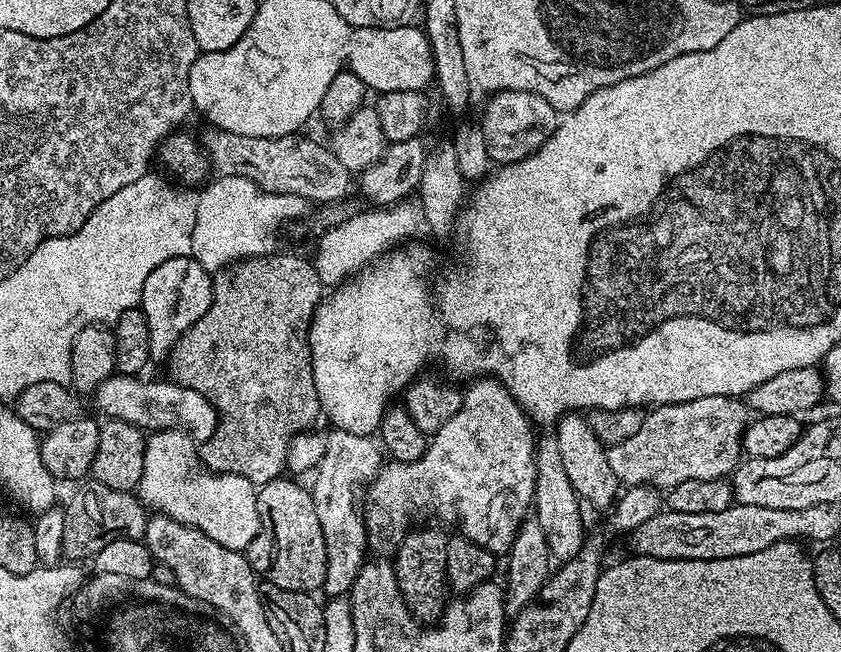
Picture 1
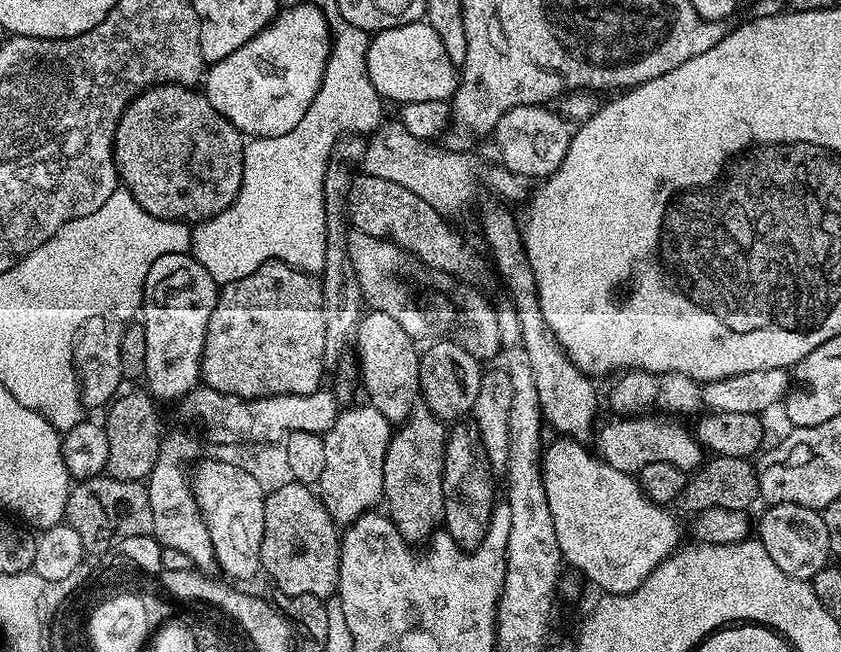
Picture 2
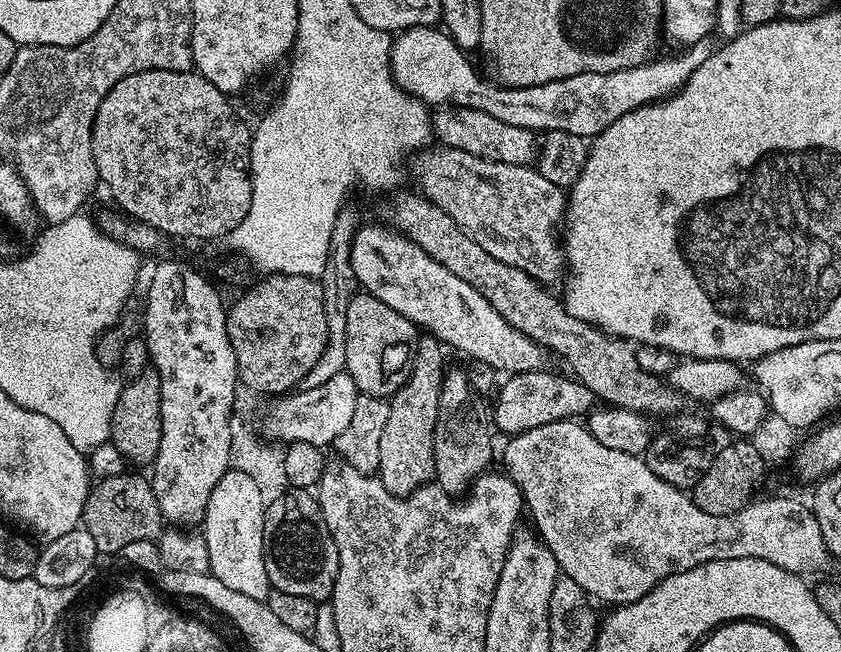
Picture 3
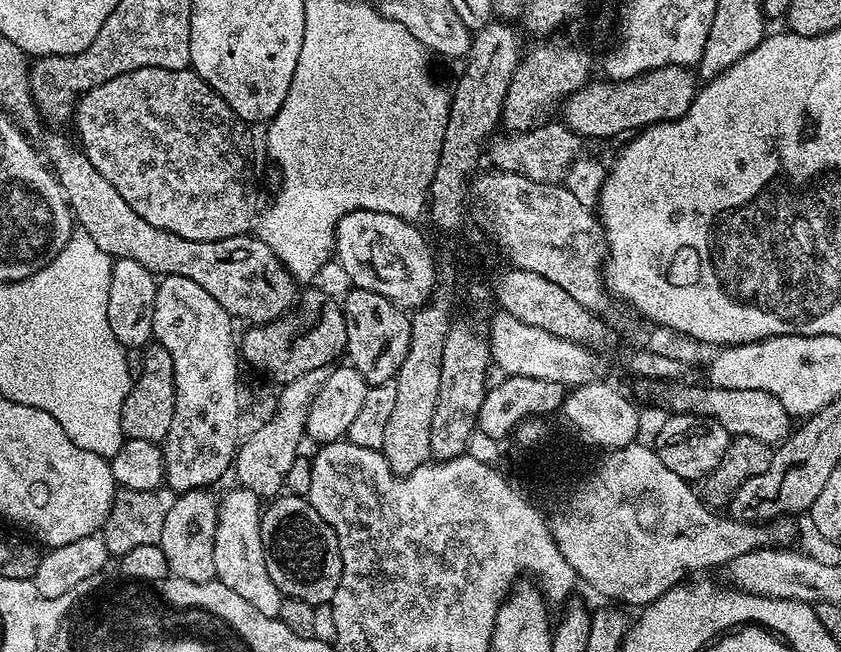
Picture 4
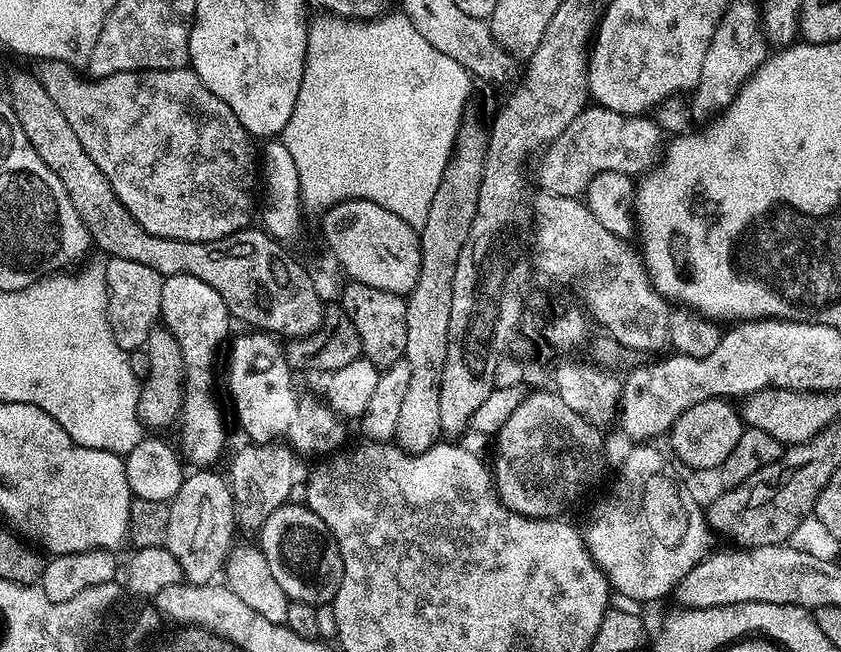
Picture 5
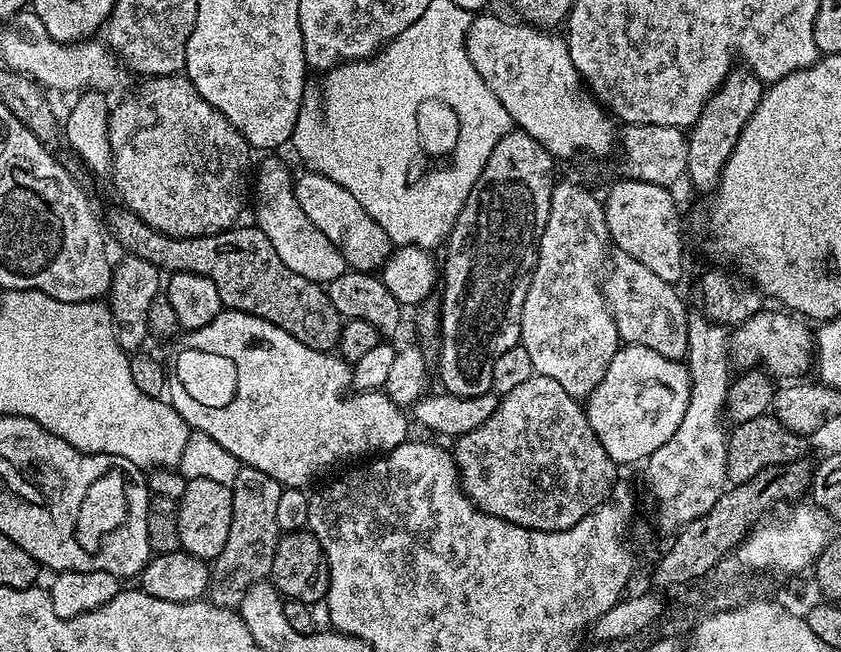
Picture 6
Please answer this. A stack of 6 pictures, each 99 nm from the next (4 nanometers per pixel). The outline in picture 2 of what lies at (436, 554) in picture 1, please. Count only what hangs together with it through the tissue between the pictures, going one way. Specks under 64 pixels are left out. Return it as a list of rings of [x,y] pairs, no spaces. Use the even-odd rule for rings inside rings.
[[[423,406],[414,407],[404,423],[388,439],[388,449],[382,466],[382,500],[385,505],[388,503],[387,511],[392,523],[409,542],[420,539],[423,541],[444,519],[442,478],[445,439],[445,421],[439,420],[429,408]]]

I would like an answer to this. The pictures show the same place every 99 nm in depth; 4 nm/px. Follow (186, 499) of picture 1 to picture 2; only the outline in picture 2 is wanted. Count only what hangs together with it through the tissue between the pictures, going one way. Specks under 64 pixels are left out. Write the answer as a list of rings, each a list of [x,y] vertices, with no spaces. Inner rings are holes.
[[[208,460],[196,473],[194,471],[191,473],[190,483],[192,485],[192,494],[198,502],[202,518],[206,522],[206,530],[210,530],[210,538],[212,539],[214,550],[216,551],[216,564],[228,574],[229,578],[227,577],[227,579],[232,582],[240,582],[236,580],[252,580],[256,575],[261,575],[262,565],[260,563],[260,547],[262,546],[262,534],[264,533],[264,498],[266,493],[262,486],[258,484],[258,479],[254,478],[254,474],[248,472],[247,467],[240,465],[239,468],[238,465],[227,464],[224,460]]]

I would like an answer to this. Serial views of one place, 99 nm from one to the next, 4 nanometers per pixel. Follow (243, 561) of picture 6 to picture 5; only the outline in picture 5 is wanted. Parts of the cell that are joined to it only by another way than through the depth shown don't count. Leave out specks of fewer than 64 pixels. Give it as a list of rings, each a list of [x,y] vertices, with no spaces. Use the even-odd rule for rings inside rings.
[[[246,444],[240,449],[232,460],[230,474],[228,473],[229,485],[232,489],[233,504],[235,504],[235,525],[242,531],[257,533],[266,519],[274,514],[276,509],[280,509],[287,503],[290,491],[301,487],[308,478],[309,467],[304,466],[301,460],[287,445],[284,444]]]

